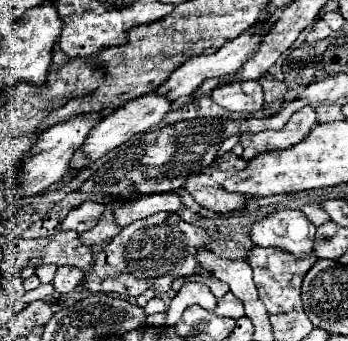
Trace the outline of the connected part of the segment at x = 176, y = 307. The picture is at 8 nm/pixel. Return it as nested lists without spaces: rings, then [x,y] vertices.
[[[184,283],[178,295],[170,301],[170,307],[166,311],[166,325],[174,325],[190,305],[200,305],[208,311],[214,311],[216,297],[204,283]]]

